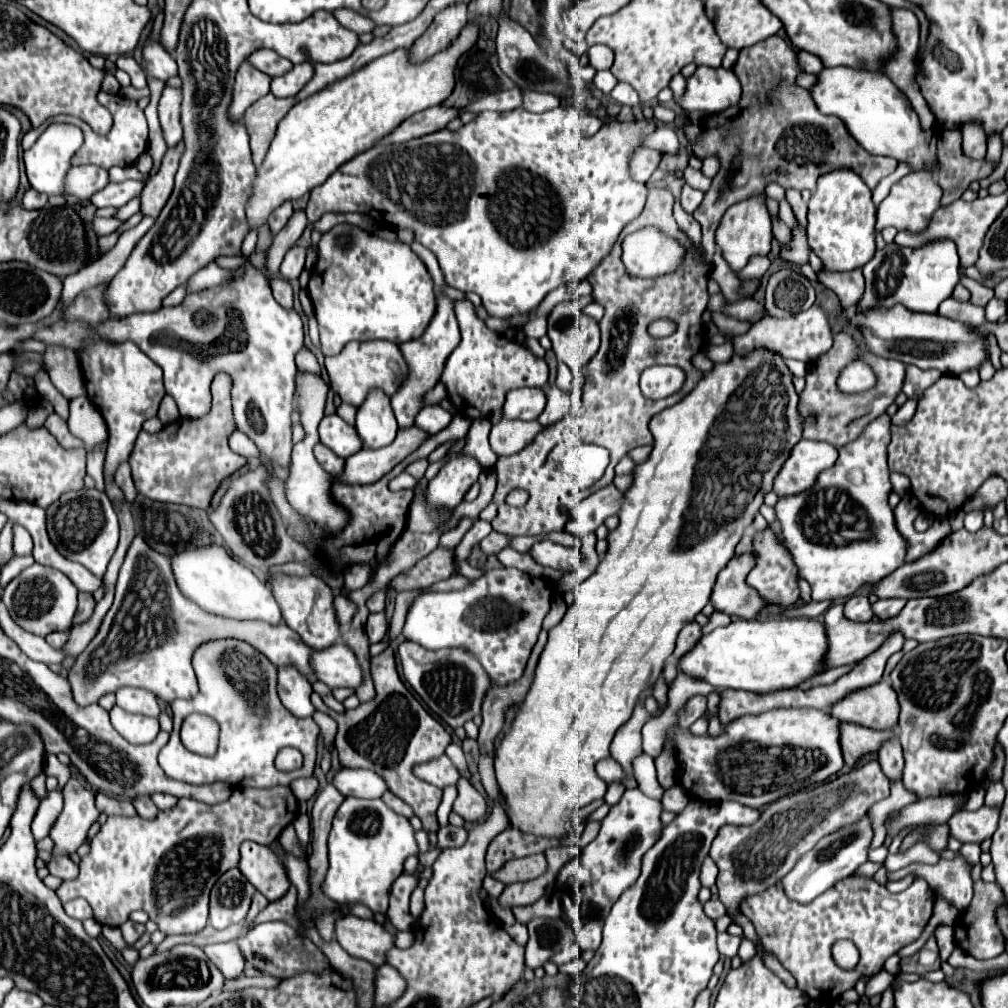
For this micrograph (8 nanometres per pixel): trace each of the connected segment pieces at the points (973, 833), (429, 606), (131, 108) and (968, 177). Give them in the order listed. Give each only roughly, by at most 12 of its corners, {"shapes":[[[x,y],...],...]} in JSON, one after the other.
{"shapes":[[[1000,806],[960,810],[946,824],[962,844],[990,838]],[[516,568],[422,592],[402,634],[522,676],[552,588]],[[102,92],[114,116],[106,136],[84,138],[76,166],[130,166],[146,150],[136,100]],[[942,132],[942,206],[996,168],[962,152],[960,132]]]}

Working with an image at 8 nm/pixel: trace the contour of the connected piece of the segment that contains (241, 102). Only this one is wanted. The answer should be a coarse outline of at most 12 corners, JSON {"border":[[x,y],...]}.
{"border":[[244,60],[236,74],[230,118],[270,92],[270,76]]}

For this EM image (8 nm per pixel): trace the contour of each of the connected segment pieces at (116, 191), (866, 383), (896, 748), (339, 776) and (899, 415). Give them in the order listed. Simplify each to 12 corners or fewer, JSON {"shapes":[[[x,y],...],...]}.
{"shapes":[[[140,180],[108,184],[92,196],[94,206],[124,206],[138,198]],[[862,362],[850,364],[838,378],[842,392],[862,392],[876,384]],[[898,740],[882,742],[878,760],[890,780],[902,778],[902,748]],[[342,768],[332,778],[342,796],[380,798],[386,782],[372,770]],[[906,400],[892,416],[892,424],[906,424],[916,412],[918,400]]]}

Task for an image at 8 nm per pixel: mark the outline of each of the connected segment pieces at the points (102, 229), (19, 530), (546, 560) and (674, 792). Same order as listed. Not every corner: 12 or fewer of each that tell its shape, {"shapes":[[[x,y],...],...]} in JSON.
{"shapes":[[[115,218],[93,220],[93,228],[101,237],[118,229],[124,222]],[[16,524],[14,552],[32,554],[32,538],[28,530]],[[548,542],[534,544],[538,564],[570,572],[582,564],[580,550]],[[680,784],[664,792],[664,810],[680,814],[688,798]]]}

